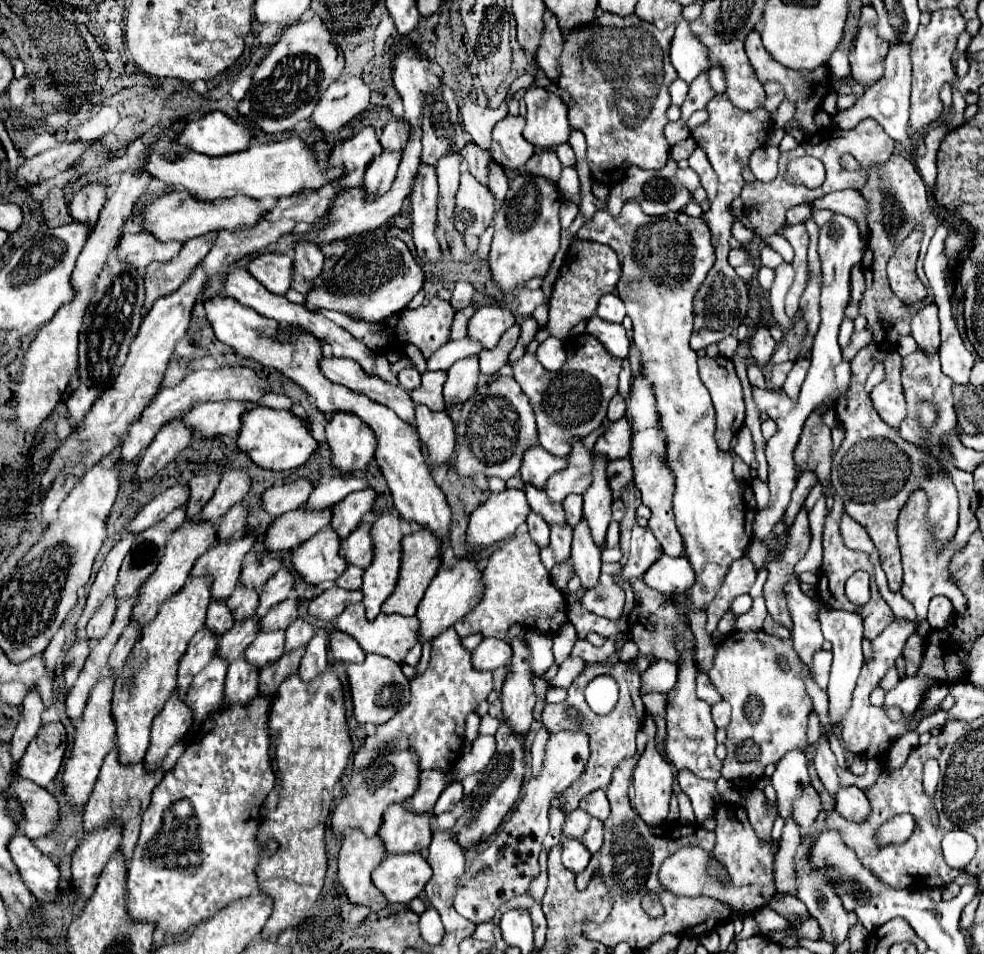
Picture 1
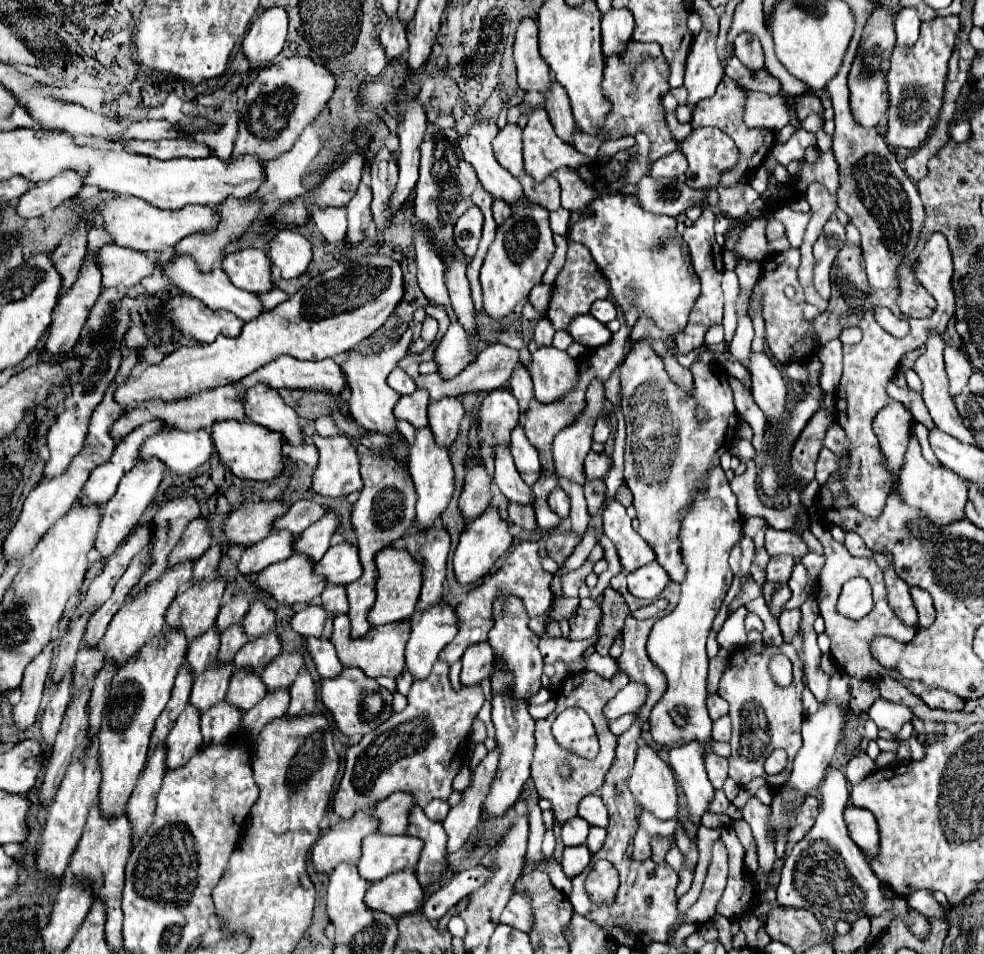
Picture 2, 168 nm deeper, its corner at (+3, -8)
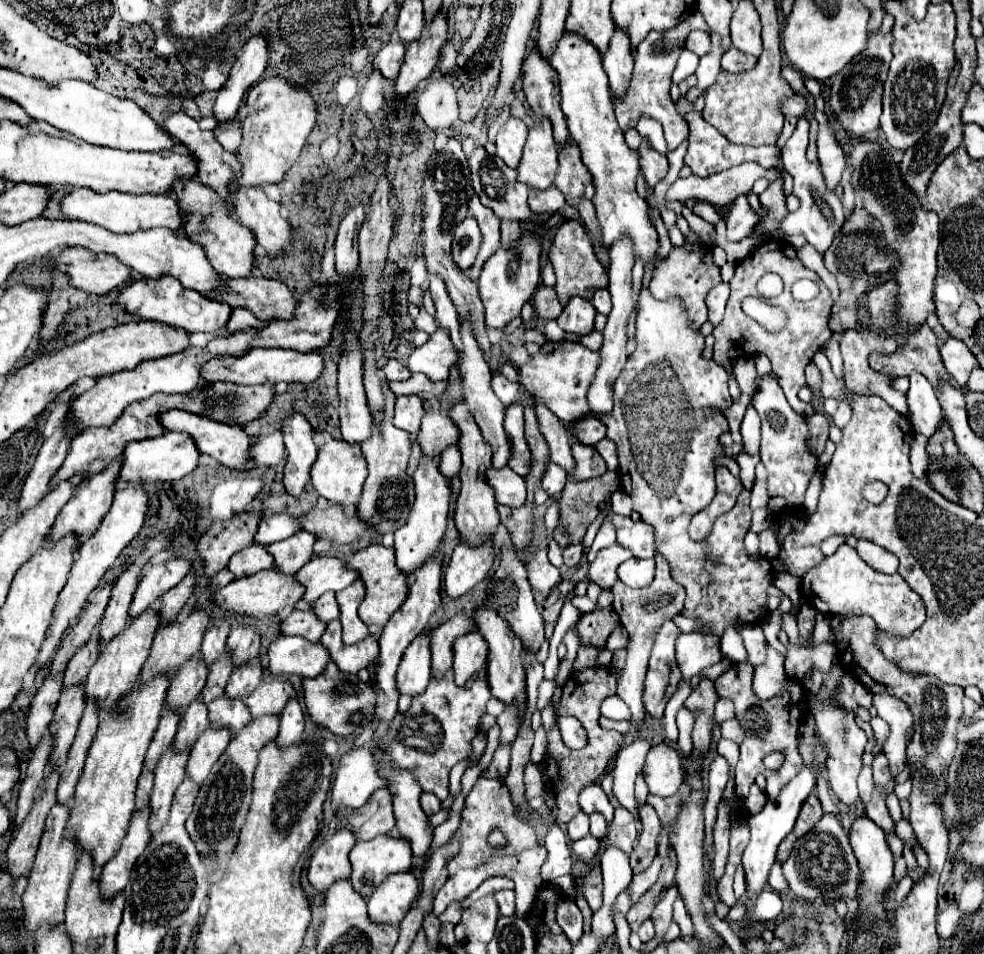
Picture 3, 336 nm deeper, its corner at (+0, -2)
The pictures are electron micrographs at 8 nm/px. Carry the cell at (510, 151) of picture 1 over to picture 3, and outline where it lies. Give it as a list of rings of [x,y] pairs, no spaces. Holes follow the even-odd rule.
[[[511,117],[497,133],[497,155],[509,165],[509,167],[517,167],[521,161],[521,151],[527,139],[527,127],[521,119]]]

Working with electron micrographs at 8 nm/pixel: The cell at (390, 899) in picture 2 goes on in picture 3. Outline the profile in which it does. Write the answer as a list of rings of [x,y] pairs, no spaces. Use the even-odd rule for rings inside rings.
[[[411,871],[391,873],[369,897],[369,917],[375,923],[401,923],[417,895],[419,881]]]

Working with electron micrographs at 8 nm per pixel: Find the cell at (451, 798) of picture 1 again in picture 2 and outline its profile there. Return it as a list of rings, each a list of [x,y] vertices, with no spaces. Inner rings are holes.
[[[440,799],[430,801],[430,803],[424,807],[424,813],[426,813],[432,821],[444,821],[446,815],[448,815],[448,811],[450,811],[448,803],[446,803],[446,801],[440,801]]]

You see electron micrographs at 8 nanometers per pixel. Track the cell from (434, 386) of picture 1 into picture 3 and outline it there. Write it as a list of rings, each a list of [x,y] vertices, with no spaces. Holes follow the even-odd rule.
[[[403,395],[403,397],[397,397],[393,423],[395,423],[395,427],[405,429],[407,433],[415,435],[421,427],[423,413],[425,413],[425,407],[423,407],[423,399],[419,395]]]

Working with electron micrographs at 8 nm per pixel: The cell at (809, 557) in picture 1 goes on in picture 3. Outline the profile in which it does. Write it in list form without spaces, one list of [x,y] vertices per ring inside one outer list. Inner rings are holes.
[[[779,573],[779,575],[775,575],[773,585],[777,585],[791,599],[794,606],[799,606],[801,588],[801,579],[799,577],[795,577],[791,573]]]

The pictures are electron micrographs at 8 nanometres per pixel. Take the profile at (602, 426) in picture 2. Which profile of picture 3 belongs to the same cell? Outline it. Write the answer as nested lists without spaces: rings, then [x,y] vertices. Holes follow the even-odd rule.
[[[587,417],[587,419],[583,419],[583,421],[579,421],[575,425],[573,435],[579,439],[579,443],[595,445],[597,441],[601,441],[607,435],[607,427],[605,427],[603,421],[593,419],[593,417]]]

